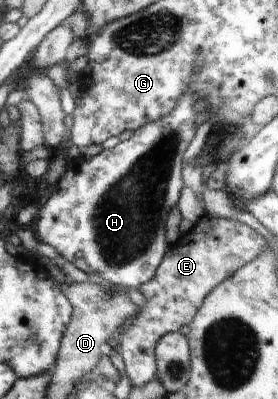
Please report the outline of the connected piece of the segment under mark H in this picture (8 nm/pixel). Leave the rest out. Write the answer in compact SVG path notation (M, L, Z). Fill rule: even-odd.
M185 90L169 115L137 128L129 140L119 142L112 150L103 149L89 160L69 162L63 178L54 184L51 196L40 206L35 226L37 240L55 248L70 263L84 260L113 286L139 289L152 280L169 248L166 221L184 188L183 155L198 130L193 109L197 100Z

